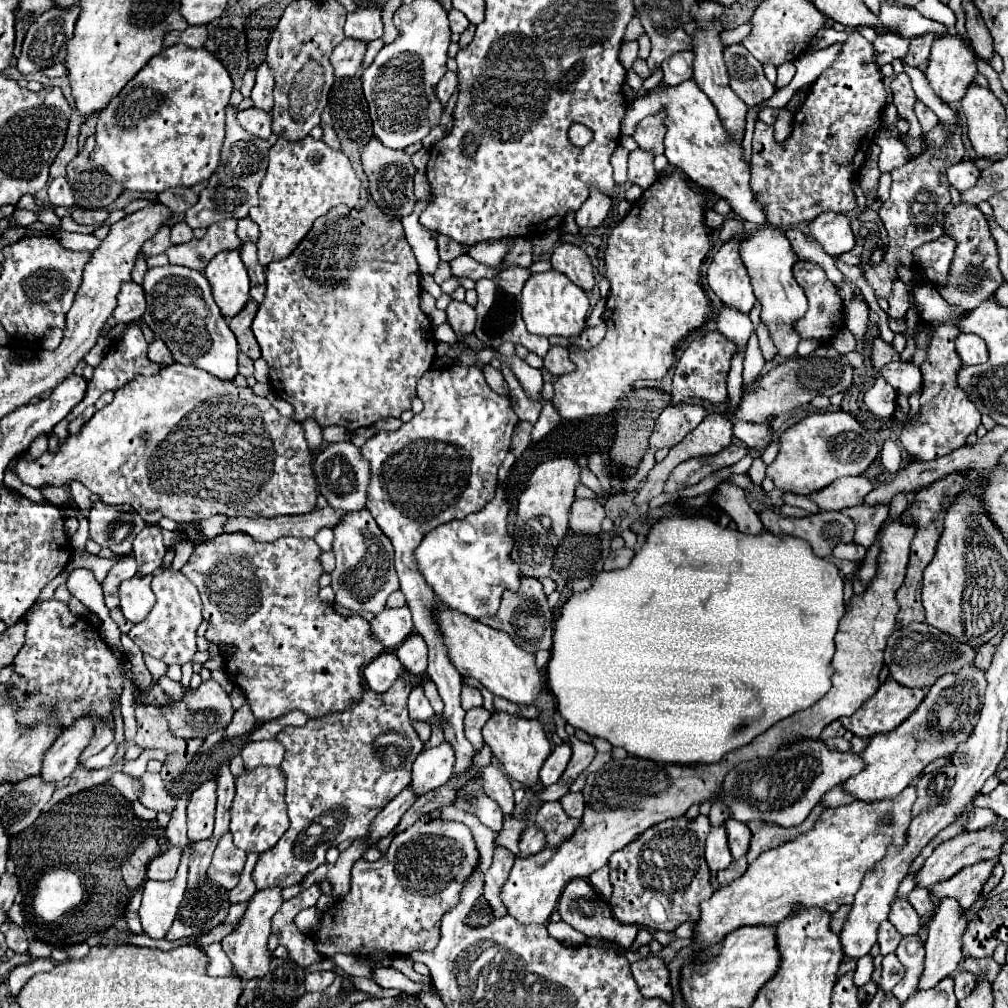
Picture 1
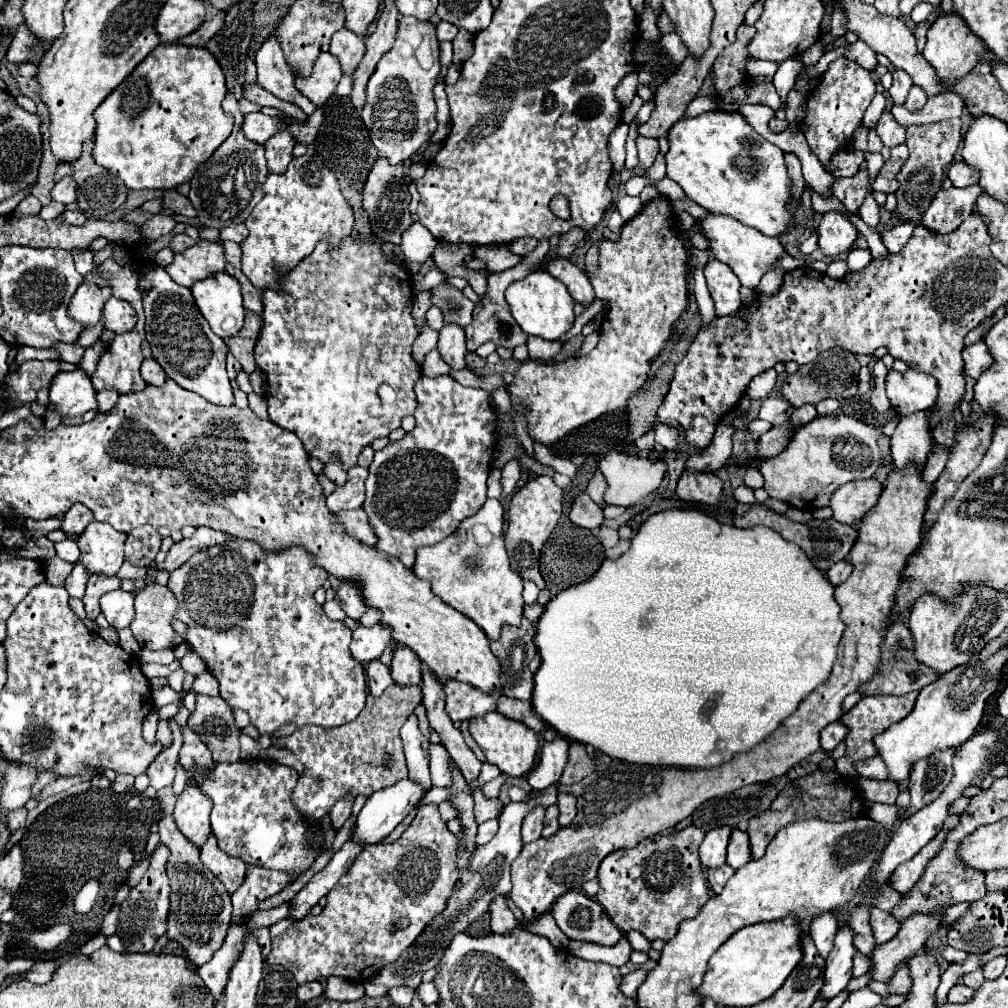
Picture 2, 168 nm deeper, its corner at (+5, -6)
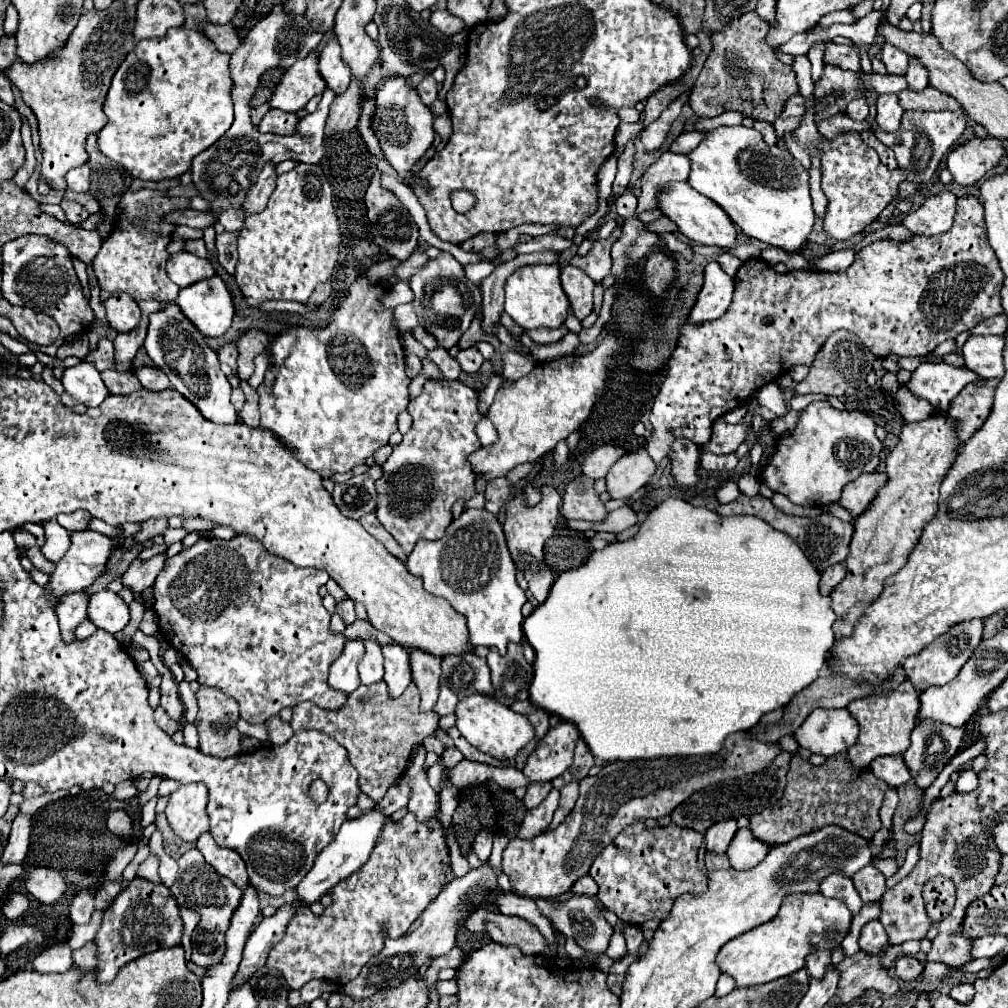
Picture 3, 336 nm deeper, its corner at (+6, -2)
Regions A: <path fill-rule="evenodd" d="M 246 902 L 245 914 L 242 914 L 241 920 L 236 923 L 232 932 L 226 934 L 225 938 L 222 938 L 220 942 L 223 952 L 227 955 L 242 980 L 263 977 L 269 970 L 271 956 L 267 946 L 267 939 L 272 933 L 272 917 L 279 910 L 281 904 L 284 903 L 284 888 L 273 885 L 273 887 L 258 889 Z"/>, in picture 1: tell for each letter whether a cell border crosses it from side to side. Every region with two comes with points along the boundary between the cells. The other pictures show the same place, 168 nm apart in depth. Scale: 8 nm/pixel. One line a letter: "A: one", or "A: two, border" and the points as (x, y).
A: one

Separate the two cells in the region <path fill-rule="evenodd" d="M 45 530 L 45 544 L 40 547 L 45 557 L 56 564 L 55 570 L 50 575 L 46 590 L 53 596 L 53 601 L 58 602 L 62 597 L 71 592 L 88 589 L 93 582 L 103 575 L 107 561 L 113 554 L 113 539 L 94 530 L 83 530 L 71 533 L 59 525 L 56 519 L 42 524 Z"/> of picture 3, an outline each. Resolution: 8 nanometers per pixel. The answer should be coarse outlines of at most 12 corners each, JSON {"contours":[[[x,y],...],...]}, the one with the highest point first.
{"contours":[[[56,519],[46,521],[47,559],[57,564],[71,544],[71,532]],[[71,533],[45,589],[56,603],[103,575],[111,537]]]}

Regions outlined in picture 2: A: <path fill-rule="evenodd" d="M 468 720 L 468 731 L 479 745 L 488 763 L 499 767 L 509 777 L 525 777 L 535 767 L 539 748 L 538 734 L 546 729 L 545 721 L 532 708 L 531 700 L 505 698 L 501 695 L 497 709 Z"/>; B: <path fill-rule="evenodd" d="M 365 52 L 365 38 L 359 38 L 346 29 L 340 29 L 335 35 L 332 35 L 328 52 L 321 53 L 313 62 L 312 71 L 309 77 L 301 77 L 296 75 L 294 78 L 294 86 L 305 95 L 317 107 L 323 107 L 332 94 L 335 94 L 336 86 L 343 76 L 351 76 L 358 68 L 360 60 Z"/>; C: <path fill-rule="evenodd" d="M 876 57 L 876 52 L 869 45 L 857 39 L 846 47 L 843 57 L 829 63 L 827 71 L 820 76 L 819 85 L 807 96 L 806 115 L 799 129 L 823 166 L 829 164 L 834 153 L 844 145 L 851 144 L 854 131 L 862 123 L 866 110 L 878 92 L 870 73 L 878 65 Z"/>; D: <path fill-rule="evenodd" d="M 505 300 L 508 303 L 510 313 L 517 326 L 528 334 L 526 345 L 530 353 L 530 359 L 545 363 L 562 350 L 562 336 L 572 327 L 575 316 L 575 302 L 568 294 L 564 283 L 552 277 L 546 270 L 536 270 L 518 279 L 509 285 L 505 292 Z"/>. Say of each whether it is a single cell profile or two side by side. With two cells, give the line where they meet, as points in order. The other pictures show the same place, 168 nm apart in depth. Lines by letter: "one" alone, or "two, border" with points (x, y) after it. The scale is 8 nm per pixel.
A: two, border (495, 710), (509, 718), (524, 722), (537, 734)
B: two, border (328, 51), (339, 63), (343, 75)
C: two, border (842, 57), (855, 62), (869, 72)
D: two, border (529, 336), (536, 335), (541, 338), (552, 340), (558, 338), (560, 340)

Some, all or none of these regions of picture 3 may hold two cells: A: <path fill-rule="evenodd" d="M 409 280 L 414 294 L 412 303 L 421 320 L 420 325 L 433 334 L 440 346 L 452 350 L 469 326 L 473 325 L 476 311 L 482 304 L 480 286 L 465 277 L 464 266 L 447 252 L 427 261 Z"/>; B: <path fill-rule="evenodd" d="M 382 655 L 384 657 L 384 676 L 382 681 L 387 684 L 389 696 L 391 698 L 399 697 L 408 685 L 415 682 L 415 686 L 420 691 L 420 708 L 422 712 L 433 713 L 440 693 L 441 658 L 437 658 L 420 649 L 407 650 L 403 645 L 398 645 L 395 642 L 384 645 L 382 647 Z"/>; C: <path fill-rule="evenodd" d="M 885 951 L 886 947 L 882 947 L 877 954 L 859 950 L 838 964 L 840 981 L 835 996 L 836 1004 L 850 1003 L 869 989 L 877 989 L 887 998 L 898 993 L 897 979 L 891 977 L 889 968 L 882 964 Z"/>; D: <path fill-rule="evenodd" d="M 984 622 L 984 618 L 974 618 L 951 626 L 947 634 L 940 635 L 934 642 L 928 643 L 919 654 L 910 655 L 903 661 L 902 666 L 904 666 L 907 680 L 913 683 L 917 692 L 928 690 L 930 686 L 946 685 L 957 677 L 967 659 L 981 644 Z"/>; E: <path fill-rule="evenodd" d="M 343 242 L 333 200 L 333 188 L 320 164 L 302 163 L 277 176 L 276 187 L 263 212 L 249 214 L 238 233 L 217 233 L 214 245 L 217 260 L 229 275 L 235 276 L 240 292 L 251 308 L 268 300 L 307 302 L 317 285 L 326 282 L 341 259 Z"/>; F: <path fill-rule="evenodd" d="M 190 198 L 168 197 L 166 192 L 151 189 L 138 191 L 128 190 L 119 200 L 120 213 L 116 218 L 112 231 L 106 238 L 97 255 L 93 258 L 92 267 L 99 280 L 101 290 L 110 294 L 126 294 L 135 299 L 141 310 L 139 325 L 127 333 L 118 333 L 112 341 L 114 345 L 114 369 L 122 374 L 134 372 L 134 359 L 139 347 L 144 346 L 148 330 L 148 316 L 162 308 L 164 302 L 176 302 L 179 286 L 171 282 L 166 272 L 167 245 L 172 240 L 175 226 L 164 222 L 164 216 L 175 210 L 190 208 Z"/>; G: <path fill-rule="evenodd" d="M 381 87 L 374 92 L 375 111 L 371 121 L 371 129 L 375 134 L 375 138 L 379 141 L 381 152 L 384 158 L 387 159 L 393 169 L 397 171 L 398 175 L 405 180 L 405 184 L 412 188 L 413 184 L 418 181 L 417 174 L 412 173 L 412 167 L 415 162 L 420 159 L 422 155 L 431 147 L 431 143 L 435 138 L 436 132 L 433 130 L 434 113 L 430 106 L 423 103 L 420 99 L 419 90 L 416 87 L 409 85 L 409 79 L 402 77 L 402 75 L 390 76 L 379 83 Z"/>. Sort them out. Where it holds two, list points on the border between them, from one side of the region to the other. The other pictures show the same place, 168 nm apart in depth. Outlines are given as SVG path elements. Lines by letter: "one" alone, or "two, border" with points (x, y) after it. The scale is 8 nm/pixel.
A: one
B: two, border (410, 650), (409, 663), (412, 681)
C: one
D: one
E: two, border (238, 233), (237, 254), (235, 275)
F: one
G: one

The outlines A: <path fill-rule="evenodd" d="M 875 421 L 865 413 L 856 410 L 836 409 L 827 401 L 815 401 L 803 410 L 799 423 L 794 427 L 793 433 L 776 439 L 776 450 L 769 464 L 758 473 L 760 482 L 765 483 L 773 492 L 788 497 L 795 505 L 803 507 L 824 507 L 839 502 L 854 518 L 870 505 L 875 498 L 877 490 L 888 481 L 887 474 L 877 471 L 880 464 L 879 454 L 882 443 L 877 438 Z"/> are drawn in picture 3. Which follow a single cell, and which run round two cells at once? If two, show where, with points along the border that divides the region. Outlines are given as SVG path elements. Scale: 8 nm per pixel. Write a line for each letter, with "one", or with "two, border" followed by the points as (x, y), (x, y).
A: two, border (876, 470), (863, 472), (857, 478), (851, 480), (841, 490), (838, 501)

